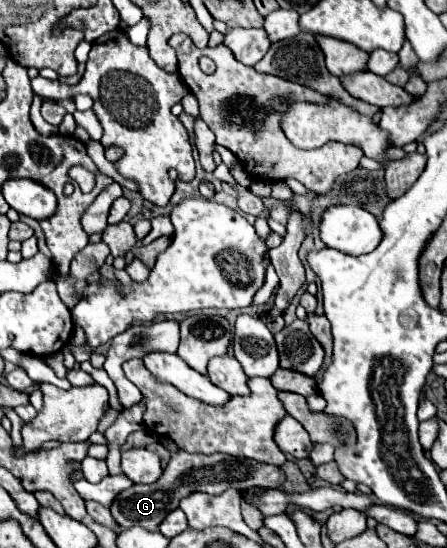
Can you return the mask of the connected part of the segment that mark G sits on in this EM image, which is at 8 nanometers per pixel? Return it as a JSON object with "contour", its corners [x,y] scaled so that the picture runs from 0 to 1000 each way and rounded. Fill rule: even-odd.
{"contour":[[[409,819],[383,830],[383,841],[351,881],[338,885],[298,885],[284,892],[284,900],[271,900],[244,925],[253,947],[275,965],[289,962],[320,962],[333,969],[347,969],[356,954],[400,925],[400,914],[436,896],[463,900],[463,903],[494,903],[508,892],[535,892],[553,896],[557,889],[624,889],[638,878],[638,867],[615,849],[575,849],[575,841],[539,838],[539,834],[512,834],[503,827],[477,827],[468,834],[445,827],[414,827]]]}

